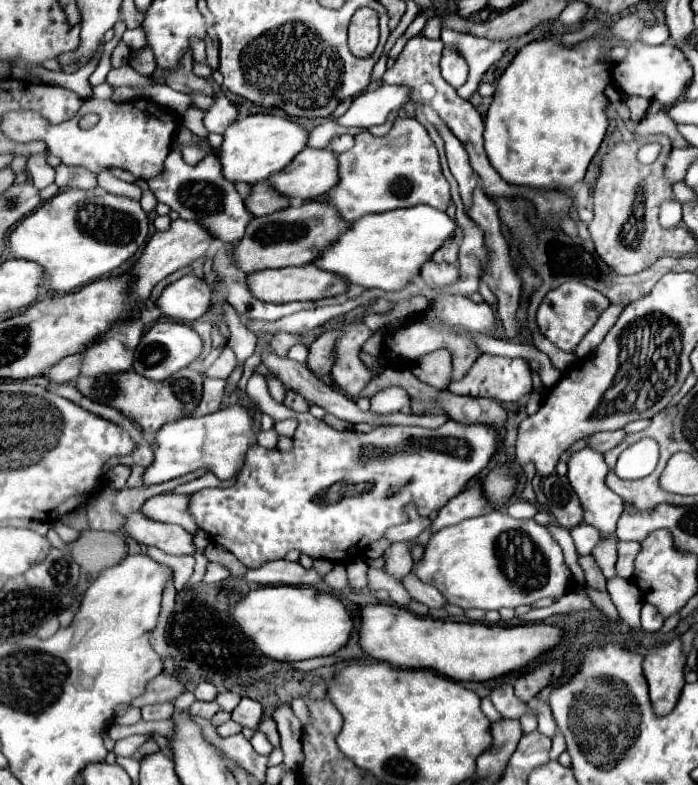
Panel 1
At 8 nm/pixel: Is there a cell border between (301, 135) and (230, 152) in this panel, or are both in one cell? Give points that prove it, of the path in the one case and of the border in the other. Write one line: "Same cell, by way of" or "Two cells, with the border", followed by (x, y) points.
Same cell, by way of (230, 145)

